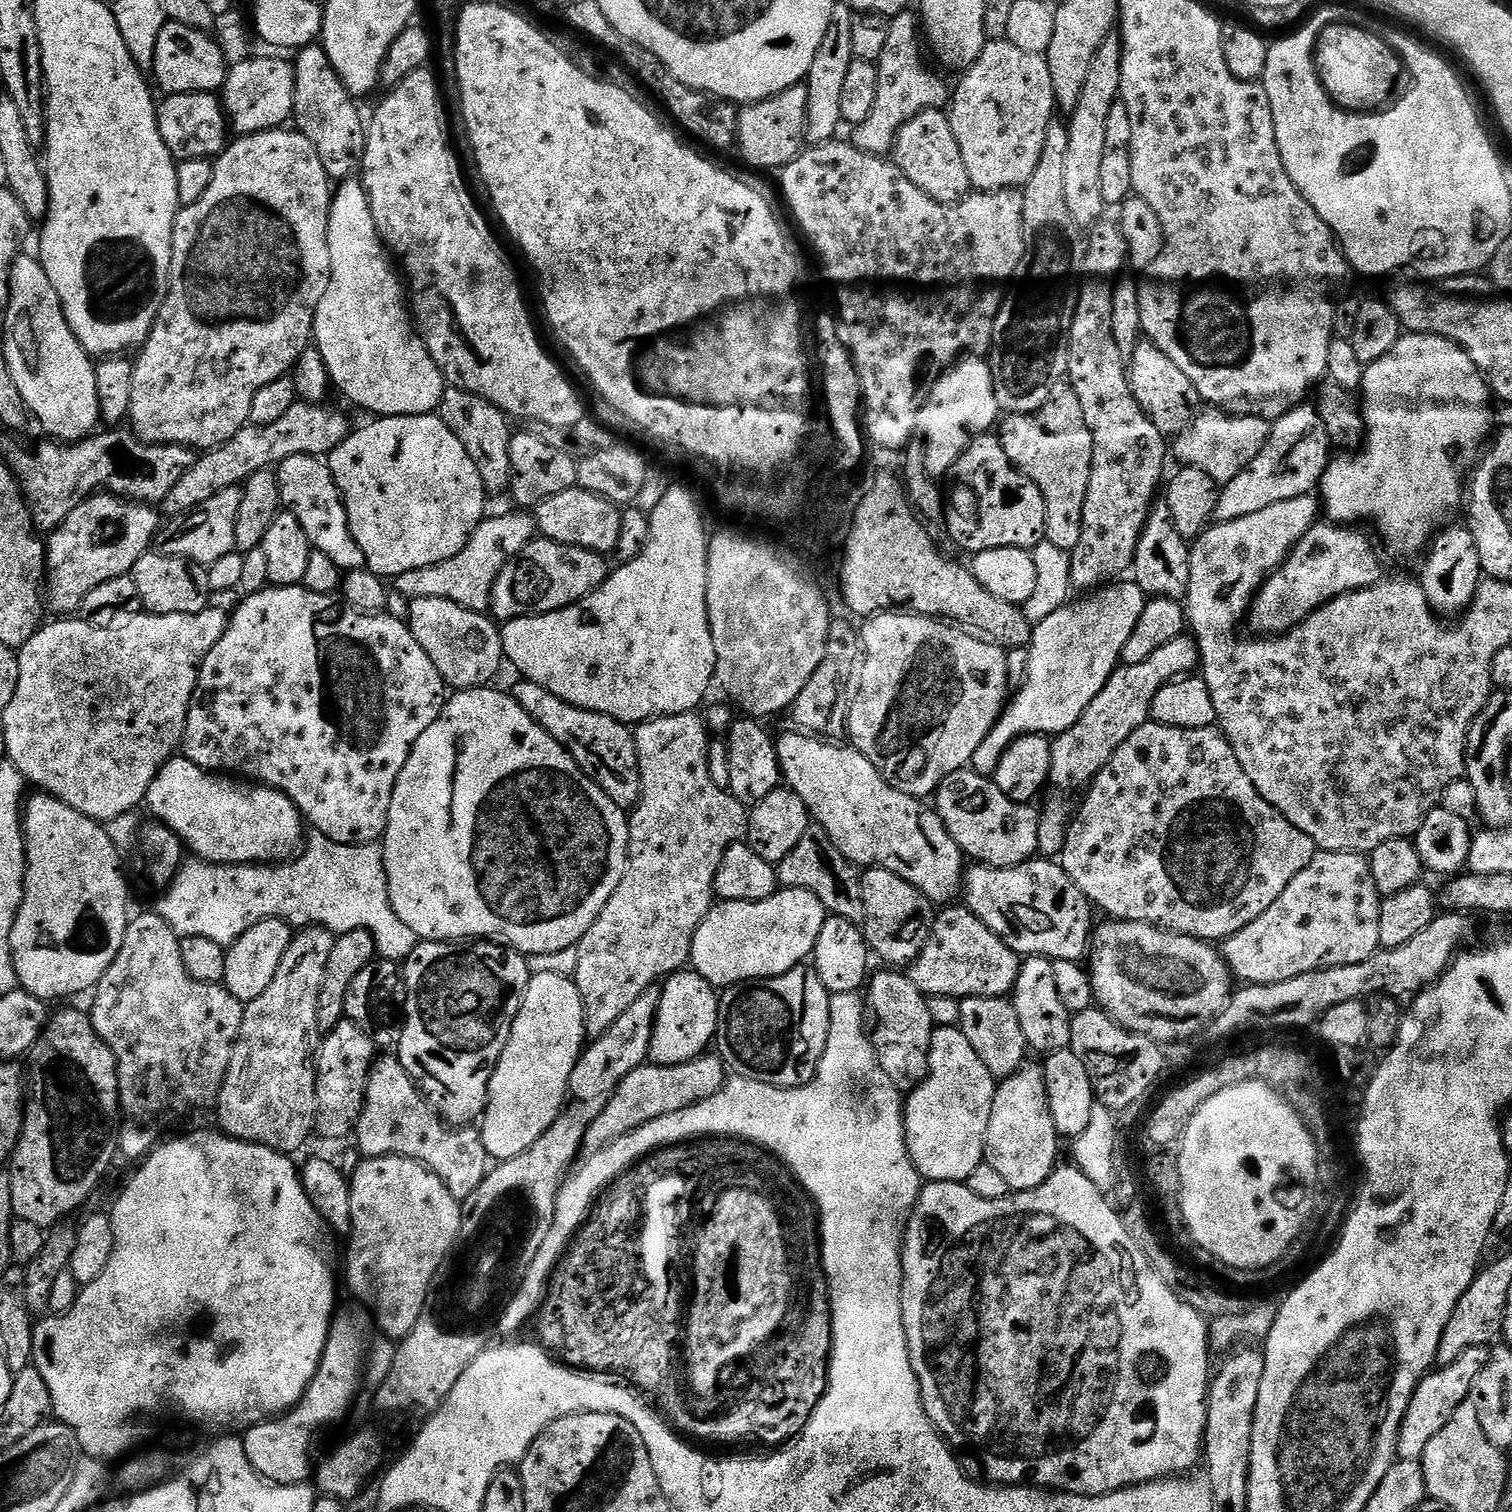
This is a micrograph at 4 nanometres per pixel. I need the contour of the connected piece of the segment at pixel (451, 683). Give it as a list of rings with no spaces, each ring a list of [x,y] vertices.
[[[418,598],[407,606],[408,629],[414,634],[414,638],[418,638],[418,646],[422,646],[426,654],[430,654],[430,662],[434,662],[434,667],[438,669],[438,674],[442,674],[449,689],[482,688],[495,681],[492,679],[499,674],[500,663],[503,665],[506,660],[504,643],[500,637],[501,629],[485,613],[466,610],[466,606],[458,606],[458,602],[450,602],[446,598]]]

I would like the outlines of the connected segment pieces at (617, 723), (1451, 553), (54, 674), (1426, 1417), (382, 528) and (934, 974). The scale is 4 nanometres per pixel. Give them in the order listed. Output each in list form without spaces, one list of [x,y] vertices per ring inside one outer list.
[[[523,678],[517,681],[517,684],[510,688],[510,695],[518,702],[518,706],[522,706],[526,714],[533,716],[572,755],[576,765],[590,779],[595,780],[596,785],[619,808],[635,808],[636,803],[640,801],[642,790],[635,731],[621,720],[567,704],[565,700],[558,698],[558,694],[550,694],[546,686],[538,686],[538,682],[530,682]]]
[[[1448,526],[1437,531],[1423,557],[1425,558],[1424,569],[1418,573],[1418,579],[1429,606],[1432,607],[1433,612],[1444,618],[1449,618],[1448,616],[1456,618],[1467,612],[1482,579],[1478,546],[1474,542],[1474,534],[1466,526],[1452,527]]]
[[[210,606],[198,614],[166,614],[153,616],[141,614],[130,618],[124,624],[114,628],[90,626],[90,622],[79,618],[56,618],[56,621],[45,623],[25,644],[18,649],[18,690],[14,690],[14,698],[10,706],[6,706],[6,714],[2,717],[4,724],[4,748],[8,751],[7,759],[24,775],[33,789],[46,792],[48,795],[66,802],[74,810],[86,814],[92,820],[107,822],[127,812],[136,812],[147,801],[150,782],[160,775],[164,765],[177,755],[184,742],[184,731],[188,721],[188,711],[192,705],[192,695],[200,677],[200,668],[204,665],[206,654],[222,638],[228,628],[230,616],[226,611]]]
[[[1471,1348],[1455,1362],[1450,1362],[1450,1366],[1439,1366],[1429,1371],[1427,1376],[1423,1376],[1406,1406],[1406,1414],[1398,1430],[1396,1455],[1399,1459],[1423,1461],[1426,1446],[1430,1446],[1430,1441],[1446,1427],[1446,1422],[1450,1422],[1454,1410],[1458,1410],[1462,1402],[1470,1399],[1474,1378],[1482,1374],[1488,1353],[1488,1348]]]
[[[436,414],[382,416],[373,421],[365,428],[357,427],[326,460],[344,499],[352,536],[362,554],[366,554],[367,571],[381,578],[395,578],[406,574],[406,570],[418,570],[454,558],[486,516],[482,478],[478,478],[478,469],[470,462],[466,446],[458,442]]]
[[[944,906],[935,913],[932,933],[922,954],[907,965],[906,975],[922,994],[929,998],[944,997],[962,1001],[966,998],[1008,998],[1018,982],[1022,957],[986,922],[982,922],[967,906]]]

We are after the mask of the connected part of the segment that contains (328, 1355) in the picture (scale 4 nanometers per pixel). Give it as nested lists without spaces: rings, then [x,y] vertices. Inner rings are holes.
[[[351,1302],[345,1306],[337,1307],[332,1314],[332,1325],[328,1331],[328,1341],[324,1347],[324,1356],[320,1359],[320,1368],[314,1374],[310,1386],[304,1396],[289,1412],[273,1416],[260,1424],[249,1428],[243,1433],[242,1439],[246,1458],[250,1458],[250,1466],[258,1475],[269,1480],[271,1484],[304,1484],[313,1475],[314,1456],[312,1460],[312,1447],[316,1444],[316,1435],[340,1424],[347,1418],[348,1412],[356,1408],[356,1403],[363,1396],[371,1397],[380,1389],[386,1374],[390,1374],[392,1365],[393,1341],[381,1332],[371,1312],[359,1302]]]

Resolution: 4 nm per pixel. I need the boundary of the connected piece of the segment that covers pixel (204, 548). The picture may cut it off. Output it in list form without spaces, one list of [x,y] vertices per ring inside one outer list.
[[[227,488],[222,494],[214,494],[214,498],[202,502],[202,506],[169,519],[156,533],[154,551],[163,556],[181,556],[183,560],[205,566],[218,562],[218,558],[236,551],[236,527],[241,506],[240,488]]]

